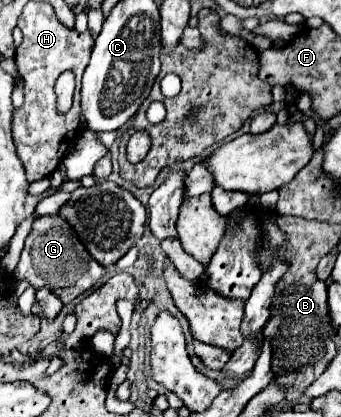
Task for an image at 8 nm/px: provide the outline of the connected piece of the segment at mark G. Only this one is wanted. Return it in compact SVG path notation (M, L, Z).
M46 215L34 221L30 235L26 237L26 245L16 267L16 277L20 281L28 281L36 289L48 287L64 305L68 305L78 295L92 289L100 281L104 271L106 269L88 255L88 251L78 241L76 233L72 233L68 223L56 219L56 215Z

